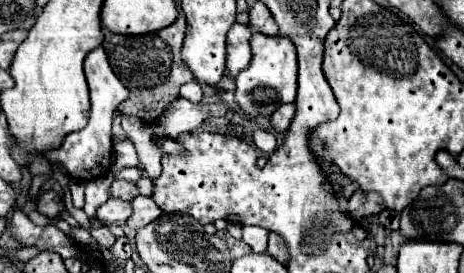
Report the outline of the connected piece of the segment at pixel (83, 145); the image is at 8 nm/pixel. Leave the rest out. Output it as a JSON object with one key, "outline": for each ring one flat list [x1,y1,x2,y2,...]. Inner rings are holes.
{"outline":[[102,47,88,53,88,57,84,61,84,73,86,73,86,81,88,81,88,87,90,87,90,119,88,119,88,125,80,131,68,133,64,137,62,145,56,147,56,149,48,149,44,157,50,163,62,165,74,179,80,179,80,181,86,183,90,179,104,175,112,165,112,133,110,133,112,113,124,99,128,99,128,89,114,75]]}

